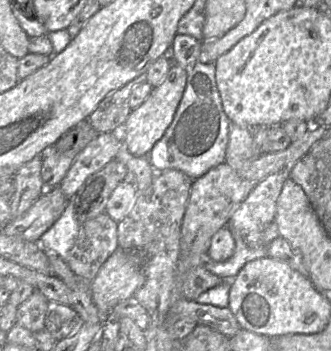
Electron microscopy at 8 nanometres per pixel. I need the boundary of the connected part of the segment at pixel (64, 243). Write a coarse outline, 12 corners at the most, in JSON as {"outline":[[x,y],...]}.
{"outline":[[72,199],[37,243],[67,260],[80,226]]}

